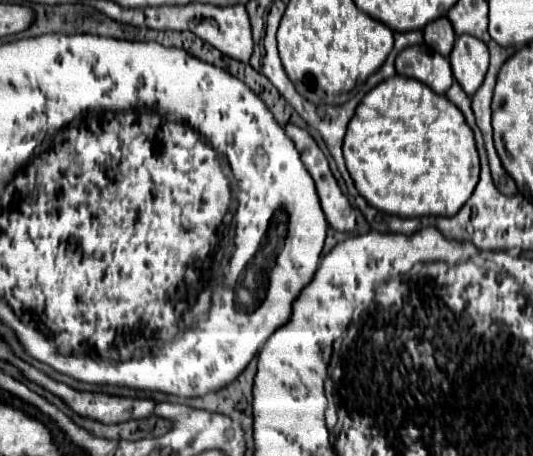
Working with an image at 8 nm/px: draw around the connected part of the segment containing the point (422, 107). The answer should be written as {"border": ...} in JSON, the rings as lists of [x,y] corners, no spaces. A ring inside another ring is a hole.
{"border":[[[400,75],[382,81],[360,101],[350,119],[342,149],[358,193],[372,207],[398,217],[414,217],[414,213],[434,217],[456,215],[456,211],[460,211],[460,207],[472,197],[480,175],[480,157],[474,133],[462,111],[444,95],[436,95],[428,85]]]}

